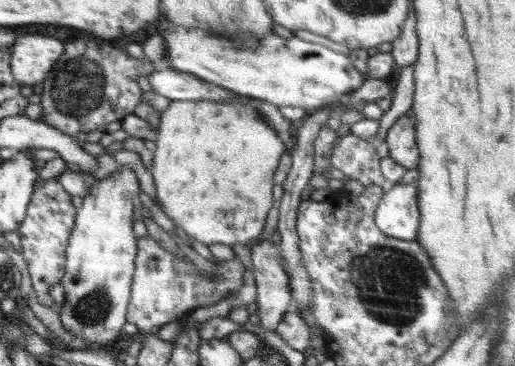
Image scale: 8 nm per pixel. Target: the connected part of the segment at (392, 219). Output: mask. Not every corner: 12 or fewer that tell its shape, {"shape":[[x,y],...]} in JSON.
{"shape":[[417,184],[383,192],[374,223],[393,238],[417,238]]}

